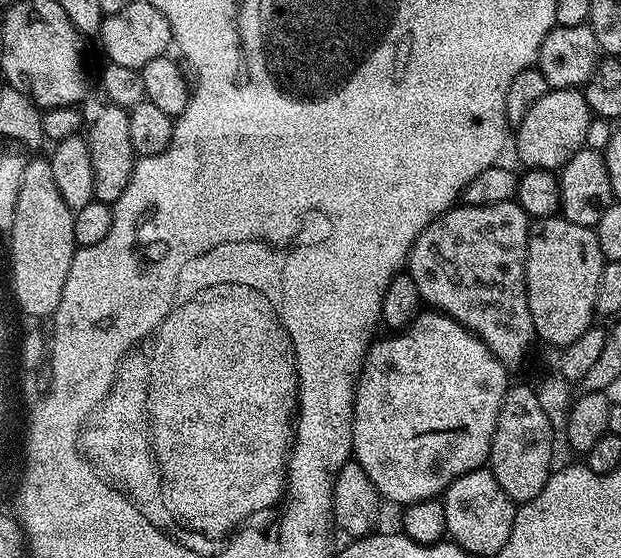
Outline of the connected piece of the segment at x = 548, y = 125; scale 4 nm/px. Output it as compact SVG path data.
M555 88L546 92L544 98L540 98L540 102L536 102L516 125L518 156L523 165L526 168L560 170L584 147L591 117L586 97L578 88Z

